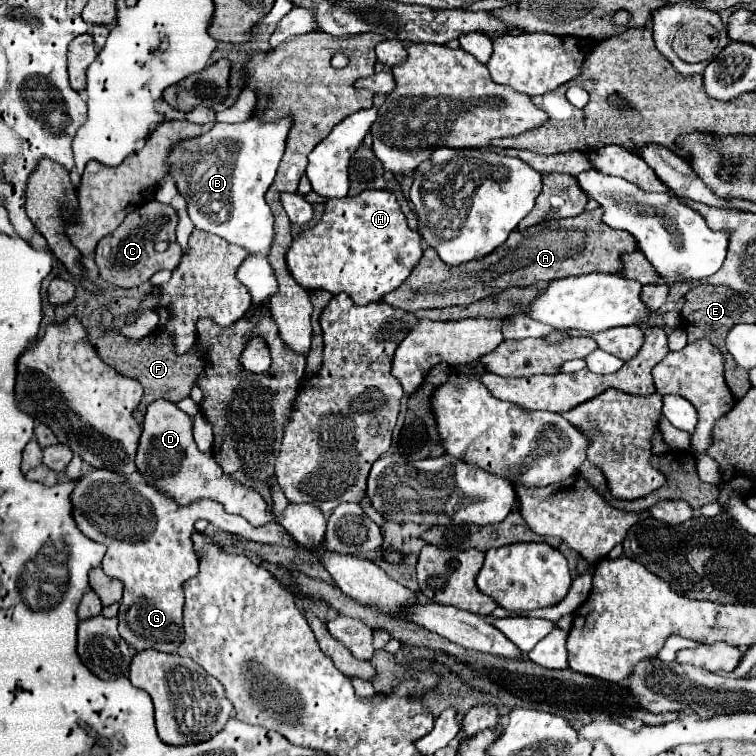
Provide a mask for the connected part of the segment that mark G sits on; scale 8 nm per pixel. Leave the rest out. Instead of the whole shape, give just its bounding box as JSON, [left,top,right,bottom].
[71,469,299,653]

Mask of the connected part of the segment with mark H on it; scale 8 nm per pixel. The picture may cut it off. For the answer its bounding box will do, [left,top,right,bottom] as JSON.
[287,189,421,305]

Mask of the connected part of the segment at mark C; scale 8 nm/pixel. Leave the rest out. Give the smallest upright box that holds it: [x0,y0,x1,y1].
[95,201,181,287]

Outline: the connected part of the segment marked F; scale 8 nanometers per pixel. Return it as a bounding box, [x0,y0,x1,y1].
[87,327,203,423]

